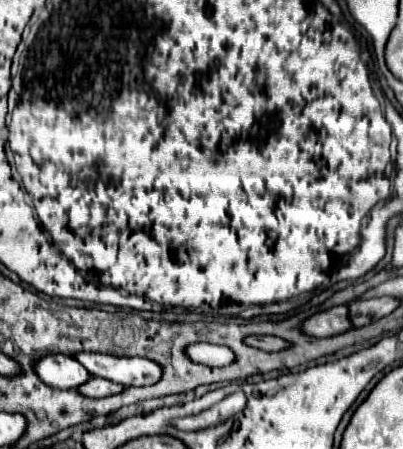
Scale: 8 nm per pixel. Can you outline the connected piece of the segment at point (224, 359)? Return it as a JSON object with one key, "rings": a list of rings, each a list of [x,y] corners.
{"rings":[[[192,344],[188,350],[190,360],[206,366],[226,366],[234,362],[234,352],[226,346],[214,346],[214,344]]]}

